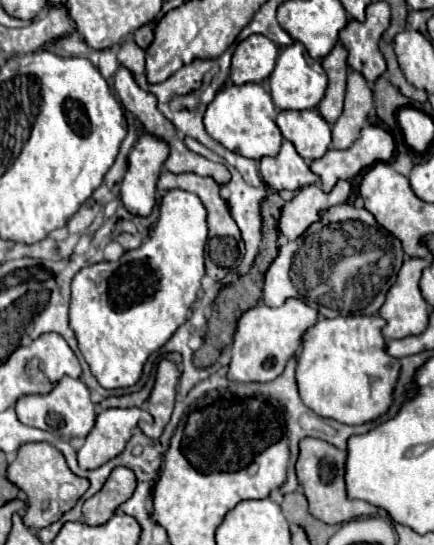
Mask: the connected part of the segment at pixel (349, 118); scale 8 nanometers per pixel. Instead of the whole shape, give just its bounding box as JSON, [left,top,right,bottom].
[332,72,374,150]

